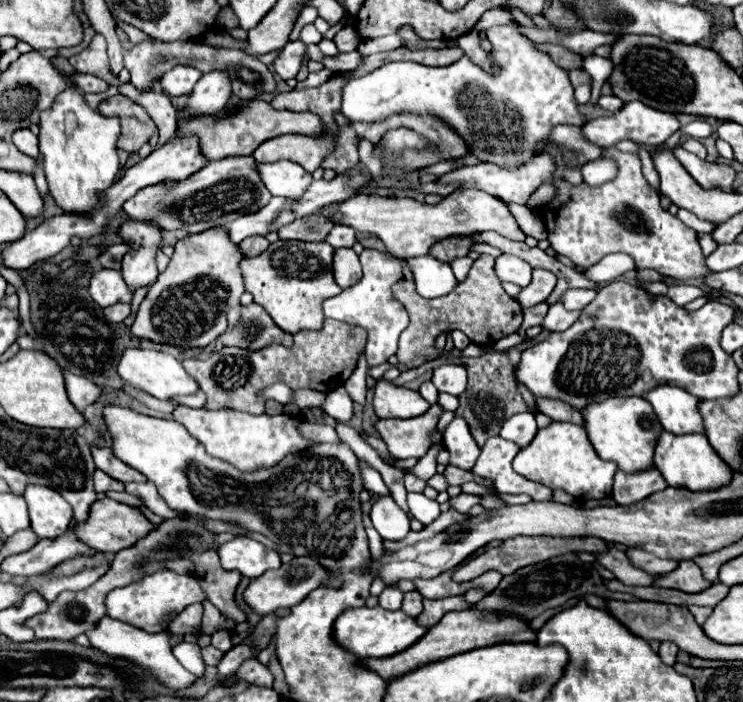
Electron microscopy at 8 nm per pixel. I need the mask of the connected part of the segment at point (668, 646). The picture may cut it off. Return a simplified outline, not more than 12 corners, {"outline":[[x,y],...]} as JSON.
{"outline":[[662,643],[658,653],[666,665],[674,665],[678,647]]}

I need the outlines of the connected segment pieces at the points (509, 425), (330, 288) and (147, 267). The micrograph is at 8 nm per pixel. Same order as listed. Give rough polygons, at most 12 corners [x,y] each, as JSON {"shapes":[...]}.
{"shapes":[[[530,411],[512,415],[500,437],[526,447],[538,431]],[[278,239],[240,261],[246,291],[294,335],[342,291],[334,247]],[[130,219],[118,235],[130,247],[122,259],[130,289],[158,277],[162,229]]]}

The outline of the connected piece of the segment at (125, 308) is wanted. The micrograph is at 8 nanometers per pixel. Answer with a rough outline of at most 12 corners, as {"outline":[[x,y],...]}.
{"outline":[[128,303],[104,307],[106,319],[114,323],[124,321],[130,315]]}

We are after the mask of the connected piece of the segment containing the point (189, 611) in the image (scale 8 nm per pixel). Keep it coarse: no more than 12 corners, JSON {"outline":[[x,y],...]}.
{"outline":[[201,603],[186,607],[169,625],[172,634],[198,631]]}

